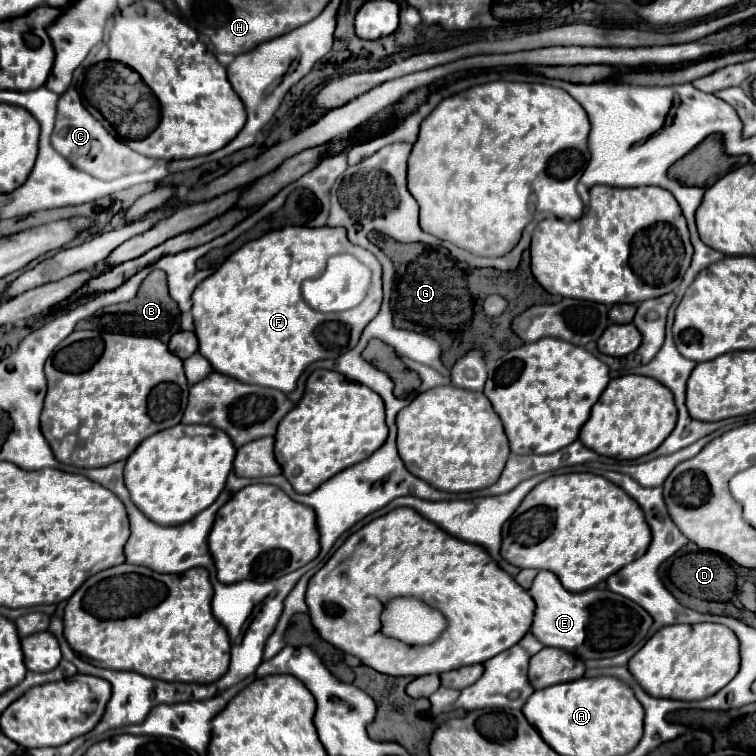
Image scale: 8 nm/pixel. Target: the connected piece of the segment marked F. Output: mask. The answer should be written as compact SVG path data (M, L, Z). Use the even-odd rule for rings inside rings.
M285 226L279 230L271 230L257 240L243 244L237 252L233 252L211 276L207 276L191 294L191 314L195 322L195 334L199 340L199 352L211 362L211 366L227 374L231 378L239 378L241 382L251 382L259 386L277 388L281 392L291 392L297 384L301 372L317 360L323 358L339 358L351 350L363 328L377 316L383 300L381 290L381 264L377 258L347 240L347 232L343 228L307 228L307 226ZM335 254L353 254L361 264L371 270L371 284L363 302L351 310L343 312L317 312L313 310L301 296L301 282L307 278L317 278L323 274L327 258Z

